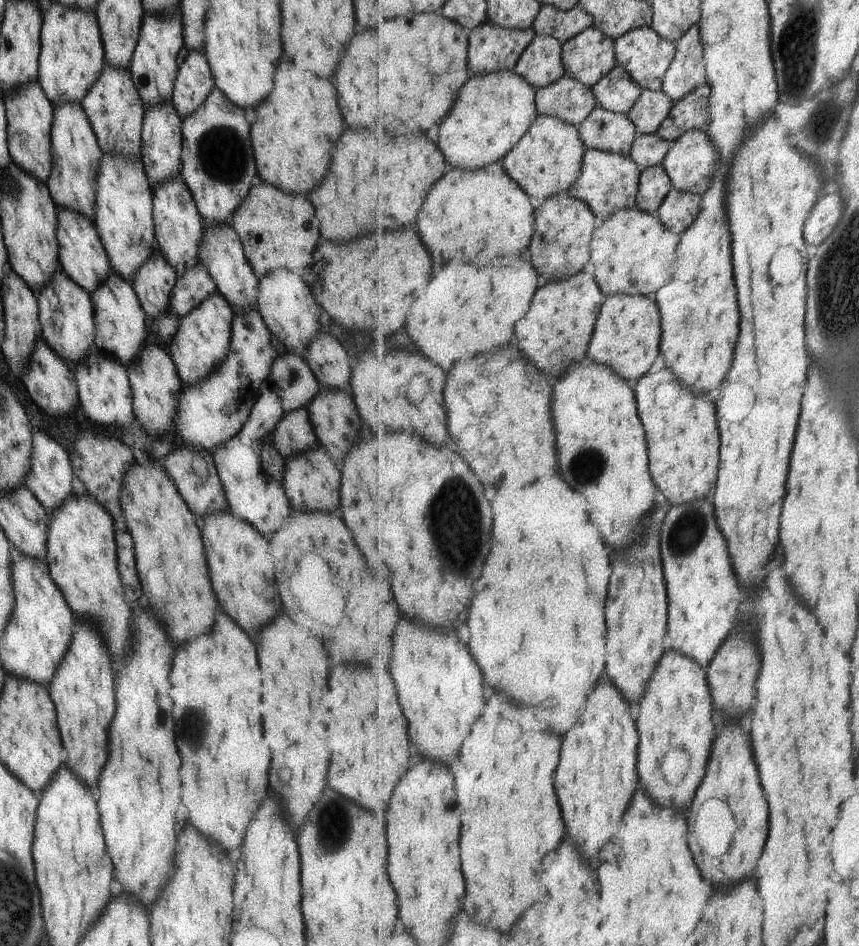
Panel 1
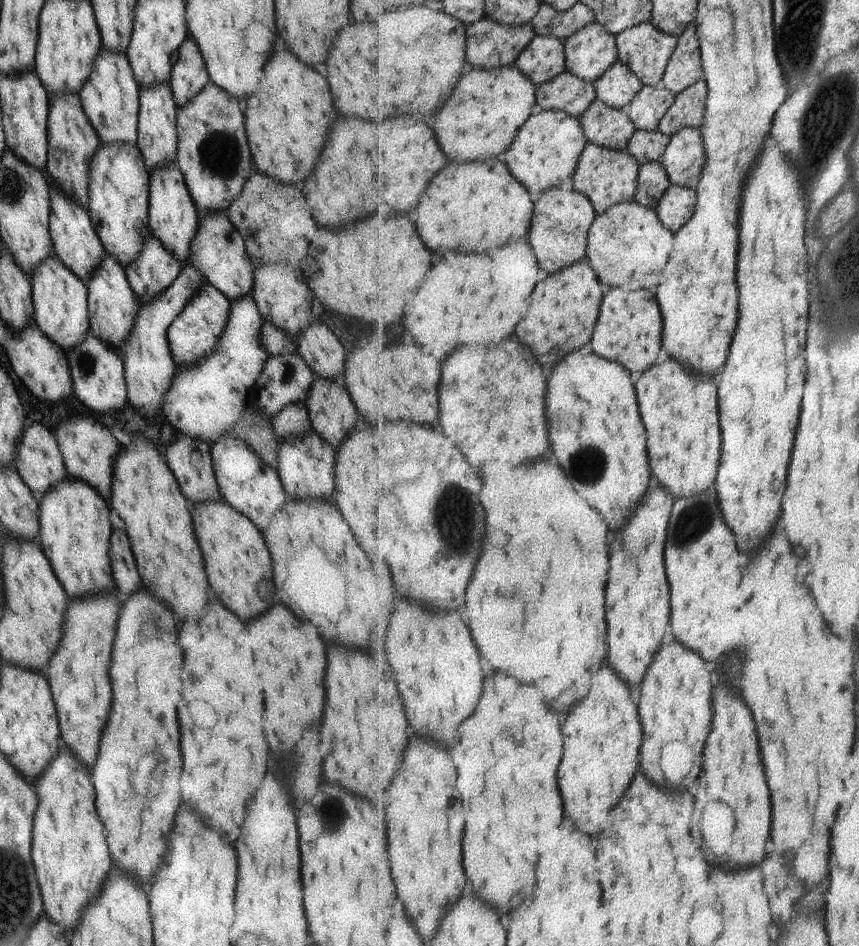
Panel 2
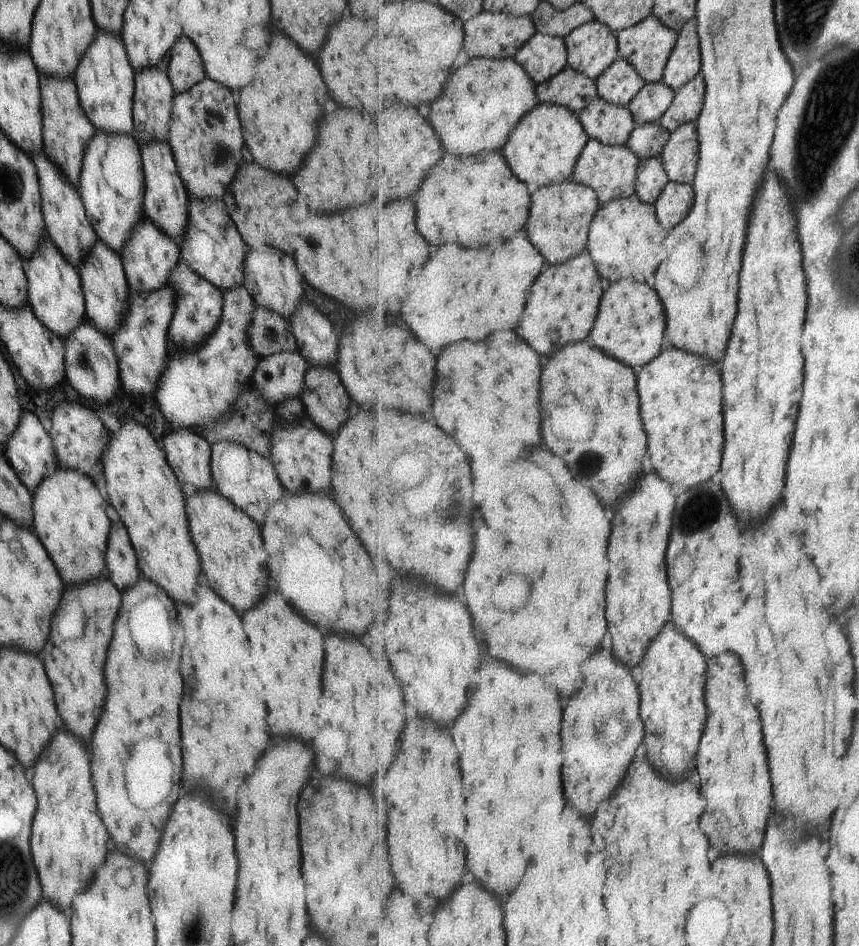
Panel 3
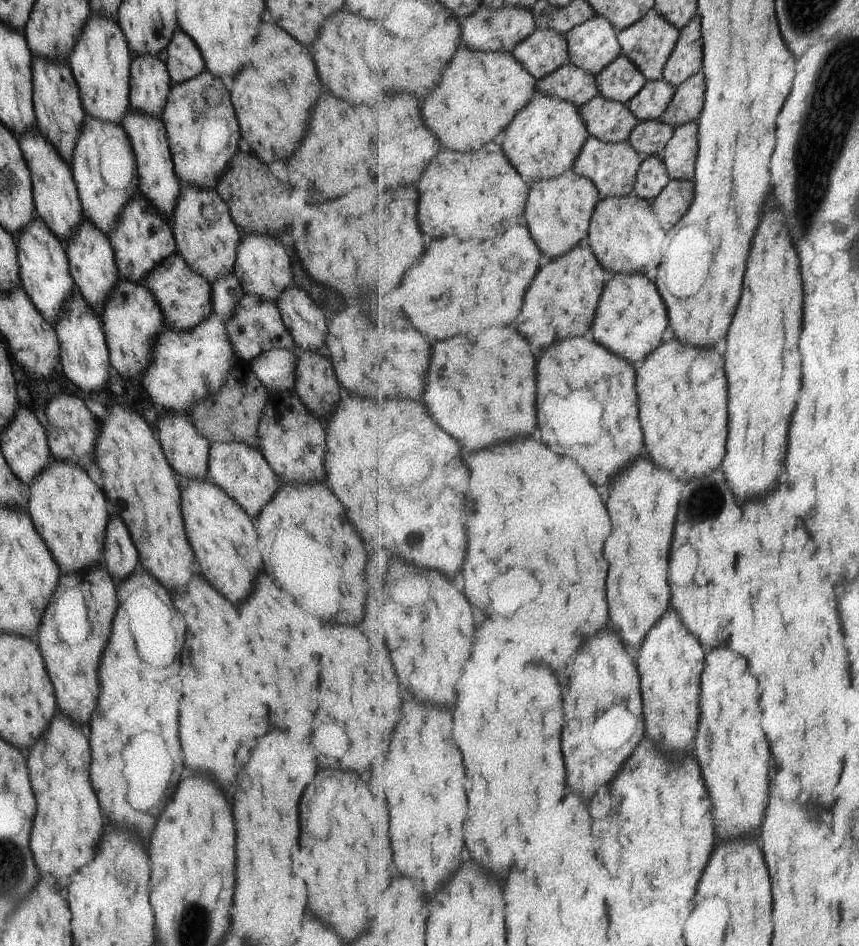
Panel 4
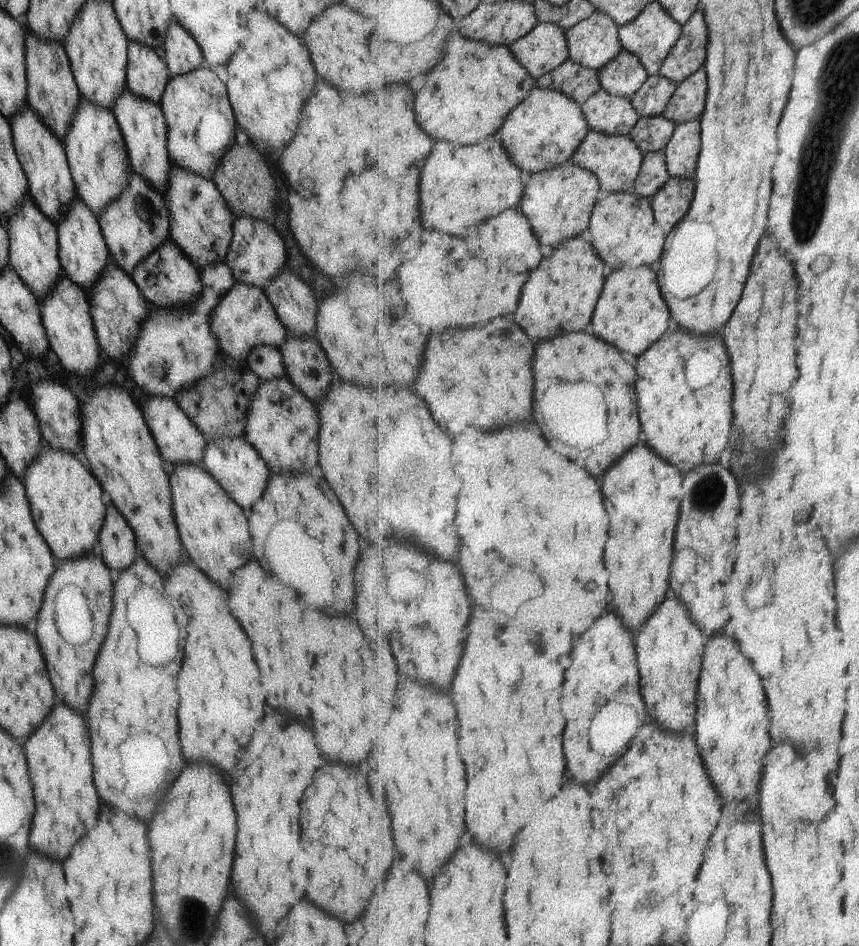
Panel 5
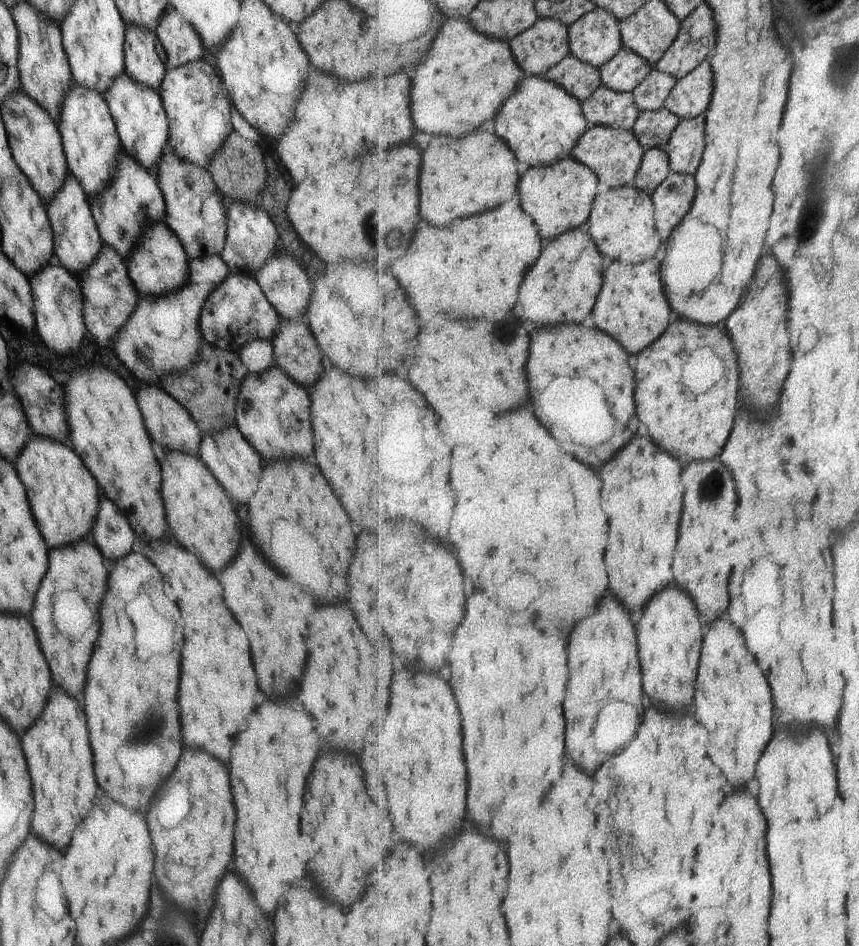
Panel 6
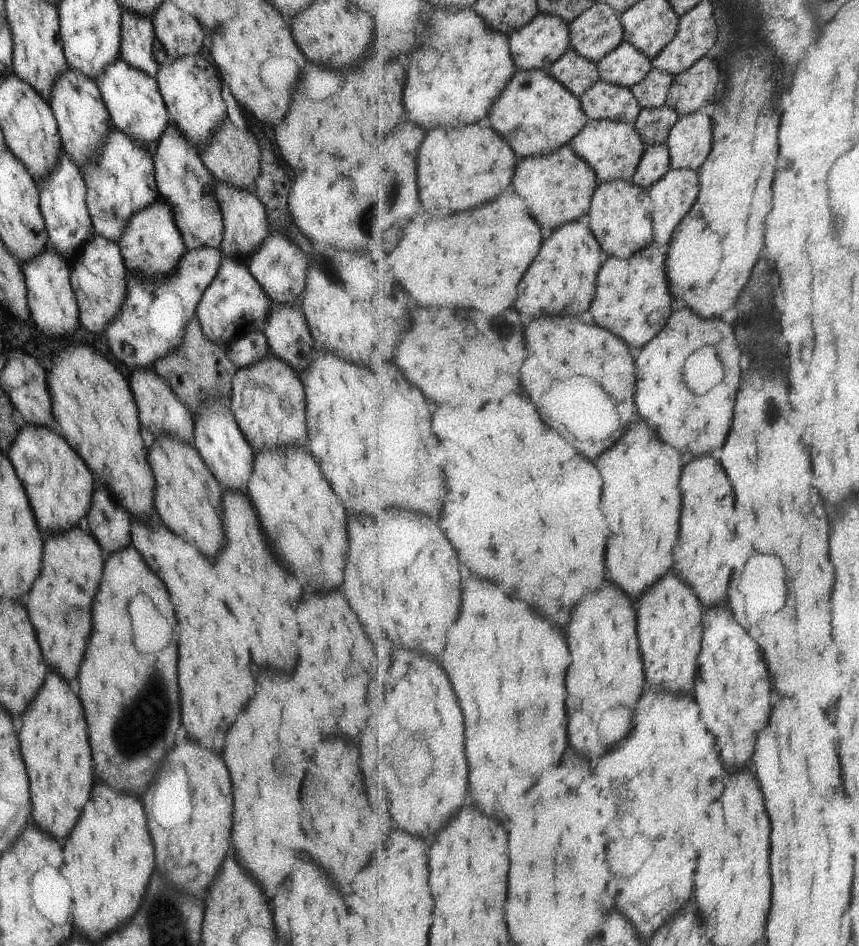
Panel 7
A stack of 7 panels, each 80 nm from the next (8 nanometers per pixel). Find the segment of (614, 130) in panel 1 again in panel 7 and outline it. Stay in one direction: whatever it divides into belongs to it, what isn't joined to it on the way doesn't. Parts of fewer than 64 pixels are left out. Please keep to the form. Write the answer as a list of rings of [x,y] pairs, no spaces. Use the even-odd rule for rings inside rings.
[[[603,79],[580,99],[587,116],[595,121],[619,121],[635,126],[642,109],[632,89]]]

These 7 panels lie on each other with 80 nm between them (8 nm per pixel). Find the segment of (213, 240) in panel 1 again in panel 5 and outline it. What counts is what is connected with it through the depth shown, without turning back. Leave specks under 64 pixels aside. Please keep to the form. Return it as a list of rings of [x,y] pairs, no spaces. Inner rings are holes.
[[[171,165],[168,184],[163,194],[168,208],[169,240],[173,241],[197,270],[217,261],[224,262],[229,243],[232,239],[232,222],[237,216],[229,210],[226,202],[212,180],[195,175],[194,172]]]

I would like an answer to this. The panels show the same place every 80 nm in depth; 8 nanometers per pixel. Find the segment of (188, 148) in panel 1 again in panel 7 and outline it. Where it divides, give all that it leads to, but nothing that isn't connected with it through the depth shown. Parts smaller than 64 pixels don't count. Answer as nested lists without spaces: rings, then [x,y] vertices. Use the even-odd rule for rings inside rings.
[[[198,54],[180,56],[179,59],[175,59],[171,64],[167,64],[166,62],[161,64],[154,79],[156,80],[159,94],[168,112],[169,124],[173,125],[182,135],[182,138],[191,147],[195,148],[195,150],[204,147],[212,138],[216,129],[227,118],[225,102],[220,94],[222,81],[214,64],[210,64],[203,56]]]

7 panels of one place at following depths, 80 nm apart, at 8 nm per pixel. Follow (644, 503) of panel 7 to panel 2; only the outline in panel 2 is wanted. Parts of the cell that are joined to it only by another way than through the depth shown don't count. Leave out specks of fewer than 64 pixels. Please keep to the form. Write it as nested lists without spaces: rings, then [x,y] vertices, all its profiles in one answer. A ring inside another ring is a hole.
[[[663,488],[649,490],[645,504],[635,510],[629,524],[621,532],[617,532],[613,542],[613,568],[609,572],[607,588],[607,620],[611,642],[609,664],[613,664],[613,668],[617,668],[617,674],[629,680],[633,688],[639,688],[644,681],[672,622],[671,588],[665,574],[663,554],[673,504],[675,500]]]

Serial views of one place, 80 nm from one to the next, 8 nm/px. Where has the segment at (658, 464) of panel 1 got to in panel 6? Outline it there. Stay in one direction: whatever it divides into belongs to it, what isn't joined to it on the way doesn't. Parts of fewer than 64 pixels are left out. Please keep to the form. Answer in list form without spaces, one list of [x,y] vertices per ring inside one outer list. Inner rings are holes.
[[[677,320],[669,326],[669,332],[665,332],[665,336],[661,336],[661,340],[651,344],[649,350],[645,350],[637,356],[637,412],[641,416],[641,422],[645,422],[651,438],[657,440],[657,444],[661,444],[661,448],[667,448],[667,450],[671,448],[672,453],[673,450],[677,450],[675,454],[683,460],[684,468],[687,466],[685,462],[711,460],[711,458],[719,458],[723,454],[723,448],[729,442],[729,436],[731,436],[731,430],[735,424],[737,406],[739,406],[739,364],[737,364],[735,348],[733,348],[727,332],[723,332],[723,330],[703,326],[699,323],[691,324],[687,320]],[[701,346],[715,348],[715,352],[727,364],[727,376],[721,380],[721,388],[711,388],[709,392],[697,396],[684,383],[684,366],[687,364],[691,352],[695,352]]]

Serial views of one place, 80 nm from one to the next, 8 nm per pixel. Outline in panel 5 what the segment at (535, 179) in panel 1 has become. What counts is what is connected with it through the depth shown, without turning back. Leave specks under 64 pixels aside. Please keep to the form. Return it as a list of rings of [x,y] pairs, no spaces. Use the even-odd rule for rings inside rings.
[[[535,86],[523,103],[514,108],[497,137],[505,140],[505,148],[513,156],[513,162],[528,176],[563,166],[591,132],[582,105],[565,93]]]

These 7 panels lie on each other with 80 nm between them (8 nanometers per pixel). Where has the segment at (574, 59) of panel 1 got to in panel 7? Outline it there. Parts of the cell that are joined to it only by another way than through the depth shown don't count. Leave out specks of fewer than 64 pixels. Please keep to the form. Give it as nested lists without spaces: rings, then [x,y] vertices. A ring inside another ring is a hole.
[[[596,2],[593,8],[585,11],[577,20],[570,23],[570,37],[571,48],[581,56],[599,64],[624,43],[624,25],[621,22],[620,14],[610,4]]]

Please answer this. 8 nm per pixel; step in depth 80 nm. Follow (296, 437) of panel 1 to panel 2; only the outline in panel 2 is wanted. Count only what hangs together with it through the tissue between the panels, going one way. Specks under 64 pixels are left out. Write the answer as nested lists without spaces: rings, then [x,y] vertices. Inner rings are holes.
[[[301,401],[284,406],[270,418],[270,423],[279,442],[311,431],[307,409]]]

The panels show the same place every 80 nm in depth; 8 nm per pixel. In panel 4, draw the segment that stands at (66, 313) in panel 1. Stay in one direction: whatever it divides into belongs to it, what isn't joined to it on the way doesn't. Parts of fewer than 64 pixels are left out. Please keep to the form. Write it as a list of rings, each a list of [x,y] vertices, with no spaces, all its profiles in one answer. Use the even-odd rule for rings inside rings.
[[[35,216],[31,222],[17,230],[14,243],[20,285],[43,319],[53,322],[57,316],[61,316],[61,308],[69,301],[69,292],[74,288],[63,252],[63,242],[49,231],[49,226],[39,216]]]

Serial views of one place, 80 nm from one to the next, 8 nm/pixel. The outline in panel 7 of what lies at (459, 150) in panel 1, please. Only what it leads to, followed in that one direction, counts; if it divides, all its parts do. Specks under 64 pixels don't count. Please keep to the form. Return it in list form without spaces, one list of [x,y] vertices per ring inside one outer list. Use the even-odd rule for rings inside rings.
[[[436,8],[433,30],[433,40],[429,36],[429,48],[411,54],[405,108],[425,130],[475,125],[490,115],[496,100],[519,72],[512,57],[510,37],[490,27],[473,8]]]

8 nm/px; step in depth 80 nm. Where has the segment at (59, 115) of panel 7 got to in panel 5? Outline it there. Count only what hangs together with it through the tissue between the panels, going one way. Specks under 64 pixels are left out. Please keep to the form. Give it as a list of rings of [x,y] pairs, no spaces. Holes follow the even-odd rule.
[[[80,98],[72,122],[69,123],[63,146],[74,190],[78,198],[85,203],[85,206],[97,218],[102,209],[121,194],[121,191],[128,185],[128,180],[130,179],[131,168],[127,156],[128,152],[115,117],[109,109],[99,107]],[[107,144],[117,144],[117,146],[113,146],[113,164],[109,166],[109,170],[105,170],[105,172],[109,172],[109,178],[101,170],[103,168],[101,154],[103,154],[103,148]]]

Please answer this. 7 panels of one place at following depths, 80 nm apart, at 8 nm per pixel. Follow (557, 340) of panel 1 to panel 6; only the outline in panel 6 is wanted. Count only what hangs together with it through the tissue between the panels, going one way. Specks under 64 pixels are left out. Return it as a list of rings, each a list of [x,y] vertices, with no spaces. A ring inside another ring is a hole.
[[[573,229],[557,237],[543,252],[541,260],[531,268],[521,286],[521,300],[515,306],[515,316],[521,322],[533,322],[539,328],[553,324],[583,322],[597,302],[603,286],[603,256],[586,229]]]

